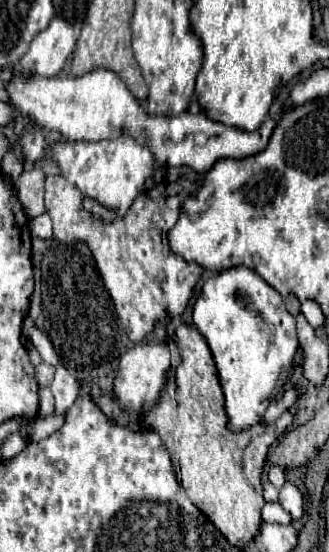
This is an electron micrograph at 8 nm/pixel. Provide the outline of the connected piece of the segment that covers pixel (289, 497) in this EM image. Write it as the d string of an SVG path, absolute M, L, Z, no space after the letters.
M285 482L285 486L279 490L279 504L291 514L293 520L303 516L303 496L291 482Z

